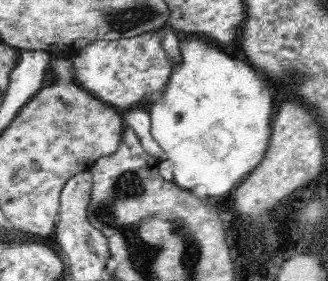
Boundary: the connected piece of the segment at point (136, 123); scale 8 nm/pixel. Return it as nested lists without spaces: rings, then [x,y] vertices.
[[[130,108],[126,110],[124,114],[124,124],[136,132],[136,136],[140,138],[140,144],[142,148],[150,154],[150,156],[156,156],[158,160],[166,160],[166,152],[158,146],[158,142],[154,140],[152,136],[152,122],[150,122],[150,112],[146,112],[144,108]]]

